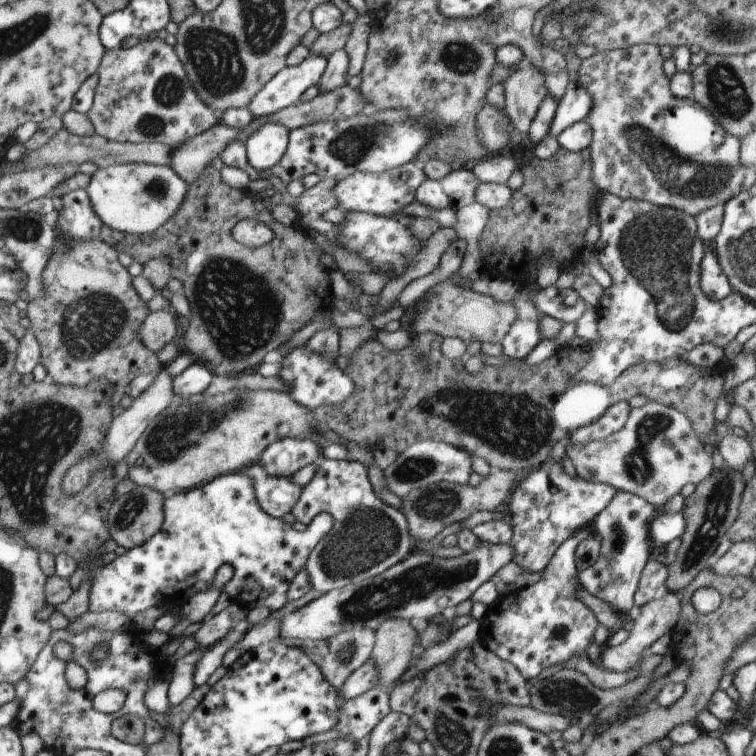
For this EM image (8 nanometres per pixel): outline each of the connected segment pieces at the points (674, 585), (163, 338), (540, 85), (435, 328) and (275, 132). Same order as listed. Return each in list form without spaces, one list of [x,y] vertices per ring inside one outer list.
[[[724,466],[697,484],[694,494],[685,498],[685,507],[681,513],[686,519],[686,530],[675,558],[667,564],[667,591],[681,592],[694,580],[694,576],[698,576],[704,568],[709,568],[714,563],[714,552],[739,516],[739,504],[744,489],[742,473]]]
[[[167,308],[149,313],[138,330],[142,344],[155,353],[162,350],[180,333],[182,327],[176,324],[176,320],[178,316],[172,309]]]
[[[524,61],[505,80],[504,88],[504,113],[519,134],[528,135],[542,100],[549,94],[544,74]]]
[[[449,281],[432,286],[423,298],[426,298],[424,310],[412,320],[412,330],[418,333],[432,332],[442,337],[458,337],[467,344],[474,340],[501,344],[516,320],[516,308],[512,301],[498,302],[492,296],[476,290],[464,290]]]
[[[276,122],[256,128],[245,141],[248,162],[257,171],[268,170],[280,162],[286,152],[290,130]]]

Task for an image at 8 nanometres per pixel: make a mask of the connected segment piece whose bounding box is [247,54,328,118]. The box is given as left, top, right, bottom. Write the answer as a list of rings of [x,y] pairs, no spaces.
[[[308,55],[298,65],[285,66],[273,76],[248,104],[255,117],[265,117],[295,105],[310,86],[318,85],[326,70],[328,56]]]

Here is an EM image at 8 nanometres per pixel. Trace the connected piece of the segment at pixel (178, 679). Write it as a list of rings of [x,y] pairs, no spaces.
[[[202,648],[202,650],[192,651],[176,660],[172,670],[173,677],[167,690],[167,697],[172,706],[184,702],[192,694],[192,690],[196,687],[193,679],[194,666],[198,664],[198,658],[202,658],[204,652],[206,650]]]

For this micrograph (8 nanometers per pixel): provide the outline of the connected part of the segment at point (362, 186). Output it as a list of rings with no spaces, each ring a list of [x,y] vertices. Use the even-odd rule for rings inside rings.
[[[414,160],[382,173],[357,172],[338,179],[334,194],[338,205],[346,211],[391,216],[415,201],[418,187],[427,179],[423,167]]]

